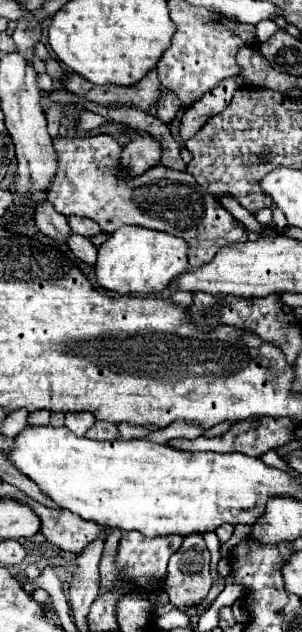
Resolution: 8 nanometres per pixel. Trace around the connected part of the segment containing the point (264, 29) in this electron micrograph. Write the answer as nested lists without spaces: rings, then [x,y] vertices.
[[[263,20],[263,22],[259,22],[259,24],[255,26],[255,34],[257,34],[257,40],[259,40],[259,42],[269,40],[277,30],[279,30],[279,28],[277,28],[277,24],[275,24],[273,20]]]

